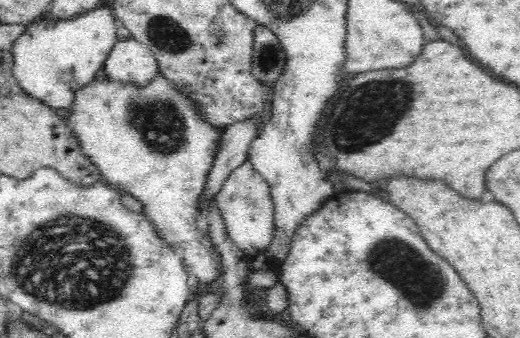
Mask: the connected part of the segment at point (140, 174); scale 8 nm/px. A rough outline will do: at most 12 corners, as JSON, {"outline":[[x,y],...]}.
{"outline":[[163,74],[99,76],[65,116],[199,283],[221,130]]}

